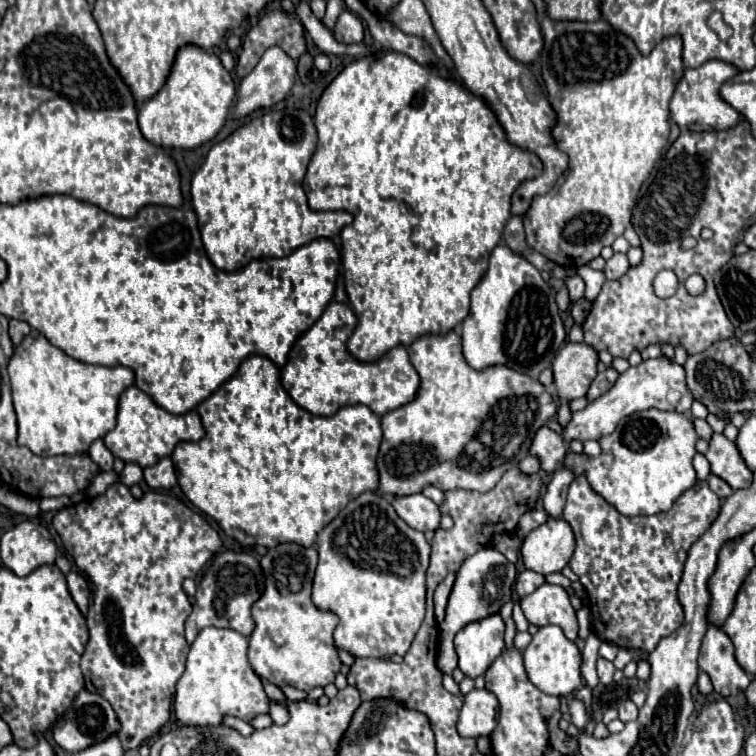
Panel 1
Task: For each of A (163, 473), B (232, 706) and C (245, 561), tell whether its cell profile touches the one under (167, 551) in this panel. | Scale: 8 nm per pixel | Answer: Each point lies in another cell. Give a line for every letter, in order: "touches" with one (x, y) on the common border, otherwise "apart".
A: touches (156, 489)
B: touches (177, 681)
C: touches (210, 560)

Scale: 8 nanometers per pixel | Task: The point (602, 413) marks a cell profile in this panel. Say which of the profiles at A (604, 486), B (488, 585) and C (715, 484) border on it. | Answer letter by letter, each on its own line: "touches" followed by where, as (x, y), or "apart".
A: touches (639, 411)
B: apart
C: apart

